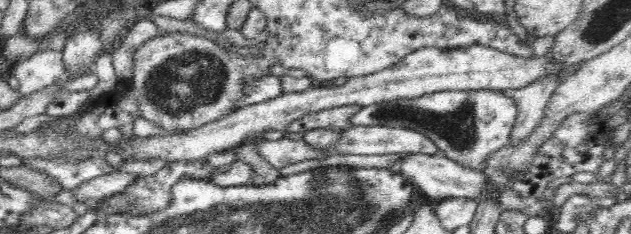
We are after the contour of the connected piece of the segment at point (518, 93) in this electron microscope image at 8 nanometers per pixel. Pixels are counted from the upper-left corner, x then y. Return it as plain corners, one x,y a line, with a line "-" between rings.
549,74
546,78
534,81
519,89
504,89
502,92
512,97
517,104
518,114
510,133
509,145
517,147
531,137
535,126
544,118
545,108
550,97
560,84
561,78

